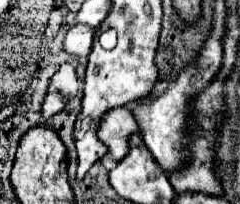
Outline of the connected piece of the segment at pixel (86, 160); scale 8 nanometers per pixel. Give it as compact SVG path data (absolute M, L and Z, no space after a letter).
M87 131L83 135L83 139L75 139L75 147L77 147L77 157L79 157L79 165L77 165L77 179L81 181L85 177L85 173L89 171L89 167L101 159L105 155L105 147L97 141L95 131Z

